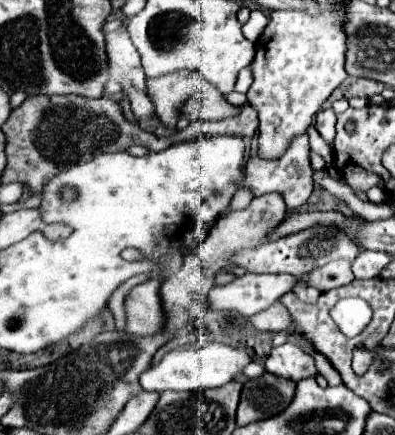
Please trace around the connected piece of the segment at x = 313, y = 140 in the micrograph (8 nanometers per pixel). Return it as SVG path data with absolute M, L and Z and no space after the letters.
M312 124L308 128L307 132L309 136L309 144L311 149L325 159L327 167L333 166L333 151L330 148L328 148L327 143L324 141L324 139L322 139L322 137Z

